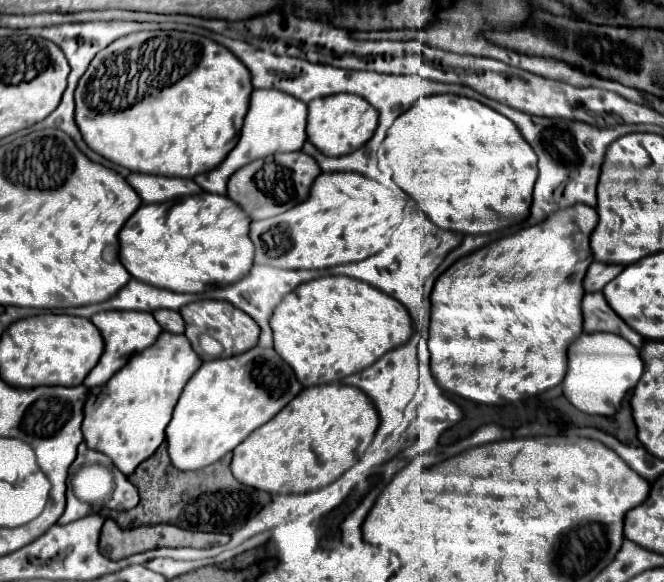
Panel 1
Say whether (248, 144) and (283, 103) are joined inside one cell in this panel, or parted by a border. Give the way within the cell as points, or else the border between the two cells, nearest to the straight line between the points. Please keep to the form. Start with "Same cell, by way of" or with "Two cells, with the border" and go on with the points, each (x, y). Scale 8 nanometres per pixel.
Same cell, by way of (260, 119)

